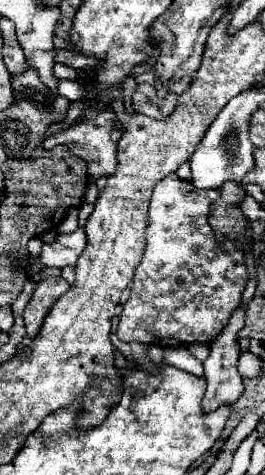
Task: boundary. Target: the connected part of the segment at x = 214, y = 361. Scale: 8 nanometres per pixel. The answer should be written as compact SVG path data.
M240 304L228 326L216 336L216 340L212 340L210 344L210 356L208 360L204 362L204 376L208 380L208 390L204 394L204 410L216 410L218 406L222 404L234 404L238 400L238 396L242 394L244 386L242 386L242 378L236 370L236 364L238 364L238 356L240 356L240 342L238 342L238 332L244 328L244 320L246 320L246 304Z

